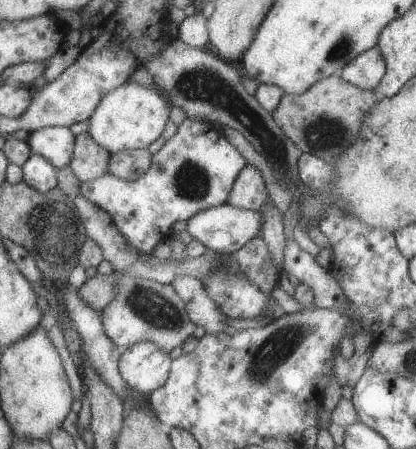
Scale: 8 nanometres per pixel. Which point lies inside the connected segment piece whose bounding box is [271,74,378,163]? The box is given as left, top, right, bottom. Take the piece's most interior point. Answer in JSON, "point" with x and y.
{"point":[322,121]}

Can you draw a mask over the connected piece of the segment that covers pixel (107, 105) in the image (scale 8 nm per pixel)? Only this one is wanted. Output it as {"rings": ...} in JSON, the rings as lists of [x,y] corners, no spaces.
{"rings":[[[127,81],[102,96],[89,119],[87,132],[96,140],[96,144],[106,148],[110,154],[131,149],[149,149],[162,136],[172,108],[168,97],[160,89]]]}

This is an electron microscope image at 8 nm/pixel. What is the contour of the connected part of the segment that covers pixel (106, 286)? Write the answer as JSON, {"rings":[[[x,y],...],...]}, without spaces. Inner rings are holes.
{"rings":[[[115,272],[108,276],[98,273],[94,278],[88,278],[84,282],[84,285],[78,289],[78,296],[88,304],[89,308],[100,312],[108,302],[116,298],[114,296],[116,282],[118,282],[118,275]]]}

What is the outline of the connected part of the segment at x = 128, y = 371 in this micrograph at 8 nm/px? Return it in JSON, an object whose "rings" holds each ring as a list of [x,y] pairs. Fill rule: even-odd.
{"rings":[[[147,341],[124,348],[118,360],[122,380],[143,395],[148,395],[166,383],[171,363],[166,350]]]}

